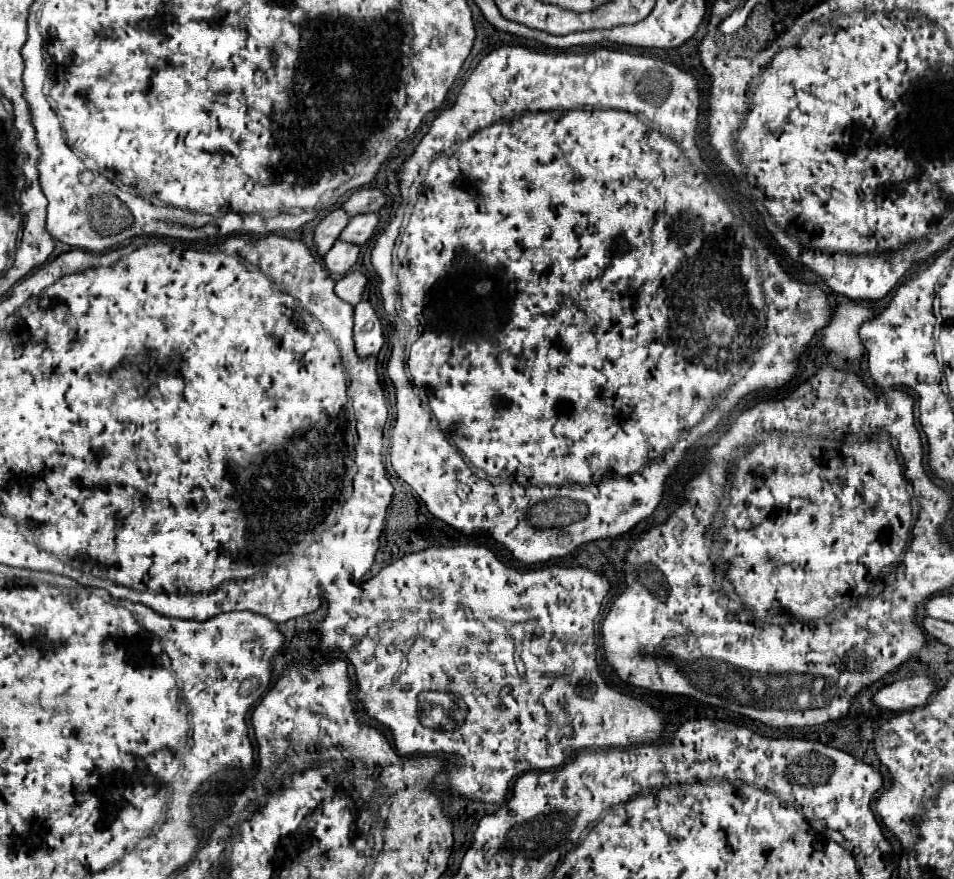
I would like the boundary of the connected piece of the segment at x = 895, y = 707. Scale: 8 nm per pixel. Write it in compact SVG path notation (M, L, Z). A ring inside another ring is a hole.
M917 676L917 678L907 678L907 680L897 680L893 684L887 684L879 688L873 694L873 704L881 710L891 710L891 712L903 712L911 708L919 708L927 704L927 698L935 690L933 680Z

